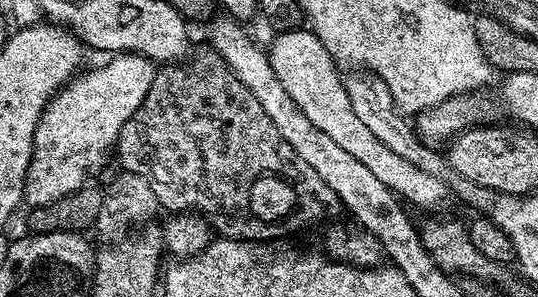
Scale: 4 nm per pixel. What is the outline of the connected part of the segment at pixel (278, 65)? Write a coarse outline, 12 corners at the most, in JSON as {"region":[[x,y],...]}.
{"region":[[313,30],[277,34],[277,79],[320,131],[412,207],[446,182],[389,150],[352,110]]}

